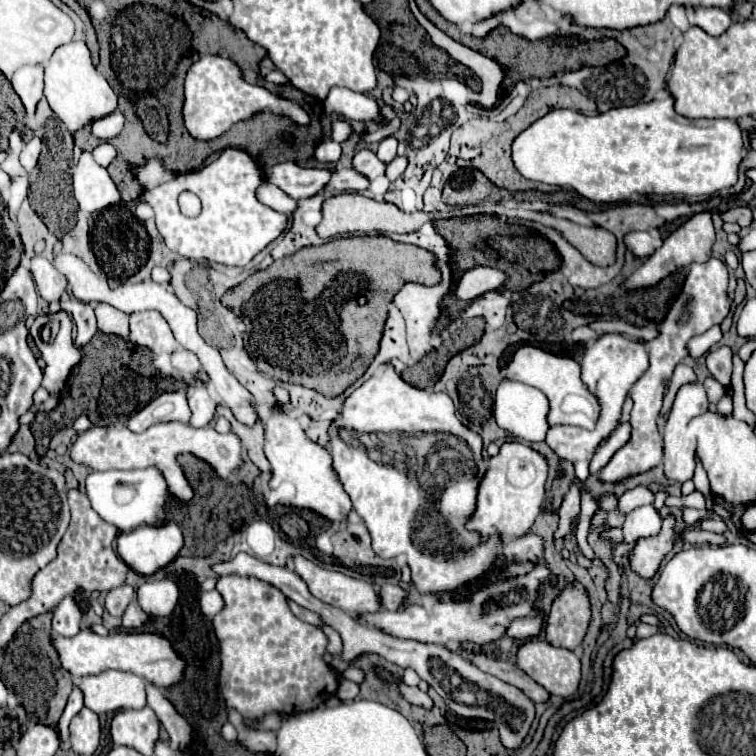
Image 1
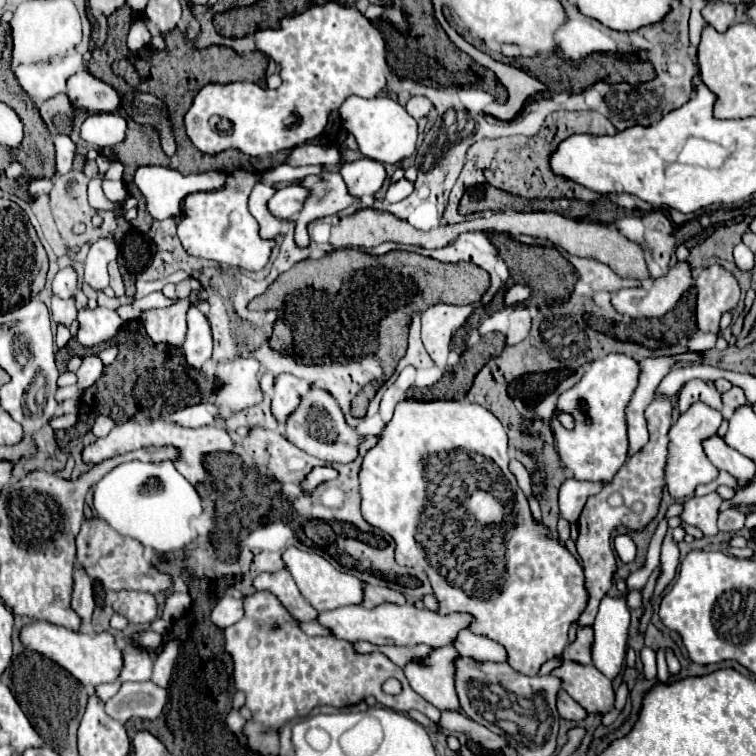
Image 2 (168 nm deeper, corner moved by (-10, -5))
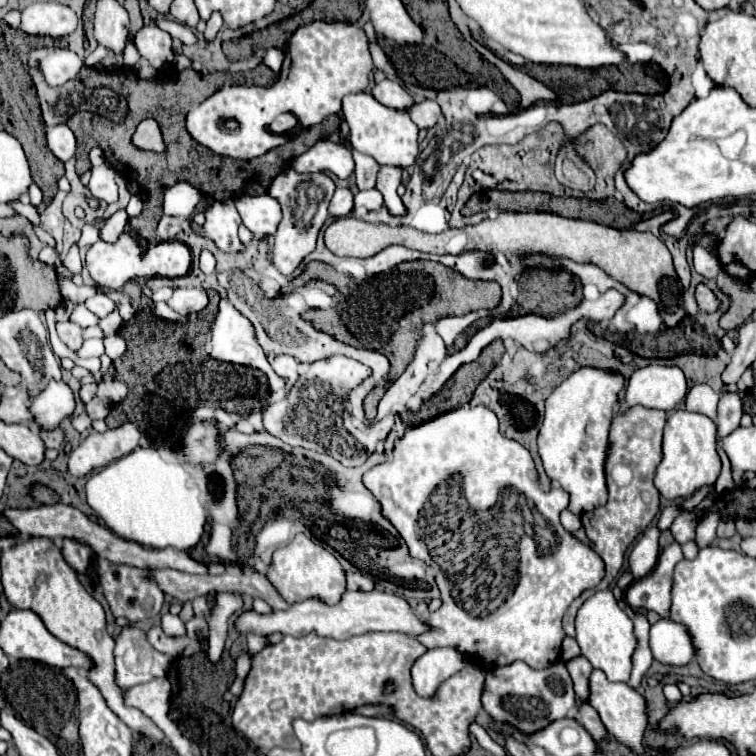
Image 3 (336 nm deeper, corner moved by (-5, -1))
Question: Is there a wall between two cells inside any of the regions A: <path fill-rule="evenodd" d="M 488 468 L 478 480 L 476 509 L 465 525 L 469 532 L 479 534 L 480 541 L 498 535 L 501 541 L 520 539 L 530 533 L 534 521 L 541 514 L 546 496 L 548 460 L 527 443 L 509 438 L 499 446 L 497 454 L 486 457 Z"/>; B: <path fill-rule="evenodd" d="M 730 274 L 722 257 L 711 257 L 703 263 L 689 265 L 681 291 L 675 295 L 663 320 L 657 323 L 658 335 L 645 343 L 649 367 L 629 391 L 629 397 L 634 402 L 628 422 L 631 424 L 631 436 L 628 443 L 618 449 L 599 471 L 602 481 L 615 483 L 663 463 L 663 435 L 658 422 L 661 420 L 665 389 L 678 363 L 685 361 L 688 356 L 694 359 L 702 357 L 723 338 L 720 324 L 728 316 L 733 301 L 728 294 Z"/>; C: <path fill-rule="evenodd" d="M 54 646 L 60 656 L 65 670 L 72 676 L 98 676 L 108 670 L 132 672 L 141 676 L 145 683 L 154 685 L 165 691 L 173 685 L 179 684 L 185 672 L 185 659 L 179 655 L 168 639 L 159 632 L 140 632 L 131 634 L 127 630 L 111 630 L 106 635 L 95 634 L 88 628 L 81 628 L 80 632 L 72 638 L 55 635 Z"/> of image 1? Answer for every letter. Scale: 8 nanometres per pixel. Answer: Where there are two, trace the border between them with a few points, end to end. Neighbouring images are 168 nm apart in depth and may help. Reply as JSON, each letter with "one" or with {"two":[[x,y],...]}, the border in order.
{"A":"one","B":{"two":[[719,325],[712,325],[702,333],[695,335],[687,343],[689,355]]},"C":"one"}

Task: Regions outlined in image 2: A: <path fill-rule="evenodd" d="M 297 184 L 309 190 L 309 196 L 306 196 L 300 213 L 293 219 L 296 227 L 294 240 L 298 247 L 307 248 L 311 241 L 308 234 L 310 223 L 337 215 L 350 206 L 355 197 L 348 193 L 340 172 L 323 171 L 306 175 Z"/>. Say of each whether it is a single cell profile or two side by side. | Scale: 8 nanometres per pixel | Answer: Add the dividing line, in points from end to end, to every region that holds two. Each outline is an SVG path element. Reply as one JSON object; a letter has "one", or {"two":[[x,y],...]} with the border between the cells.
{"A":"one"}

